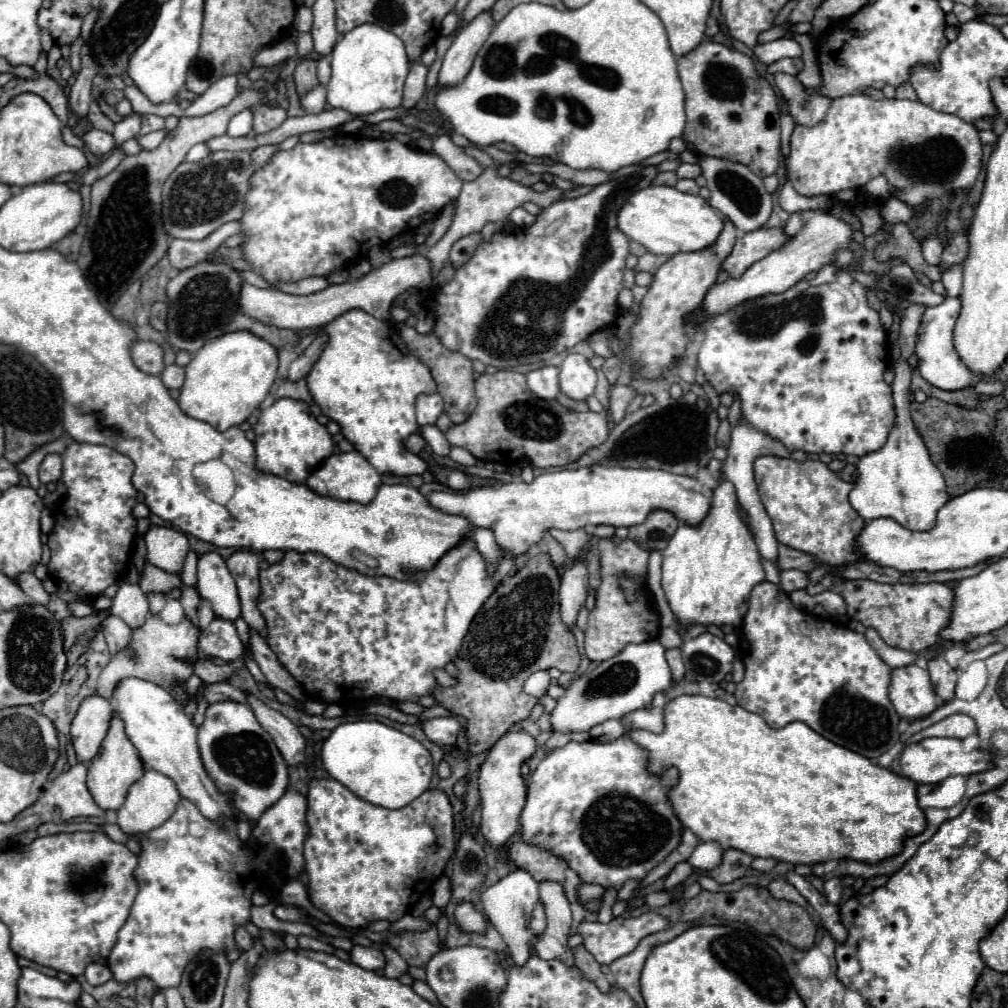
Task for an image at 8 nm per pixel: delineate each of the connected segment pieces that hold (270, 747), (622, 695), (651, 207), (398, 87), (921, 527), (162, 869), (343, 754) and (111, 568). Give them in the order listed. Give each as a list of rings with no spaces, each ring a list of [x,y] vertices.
[[[221,701],[207,707],[205,721],[199,727],[197,743],[205,769],[213,777],[215,785],[221,791],[233,793],[235,807],[247,815],[251,829],[255,829],[261,813],[269,809],[289,785],[287,765],[269,733],[261,729],[249,705]]]
[[[657,639],[627,645],[619,655],[603,661],[591,673],[581,675],[565,689],[565,695],[557,699],[557,707],[549,715],[551,731],[583,733],[607,719],[621,719],[625,713],[633,713],[649,705],[653,695],[665,691],[669,685],[671,669],[665,661],[665,647]]]
[[[651,185],[647,189],[639,189],[637,193],[633,193],[625,201],[625,205],[621,205],[621,209],[617,213],[617,227],[631,241],[637,241],[639,245],[643,245],[649,253],[655,253],[655,255],[675,255],[677,251],[699,251],[699,249],[705,249],[705,247],[713,245],[715,239],[719,237],[719,231],[723,229],[723,219],[699,195],[681,193],[675,187],[667,187],[667,185]]]
[[[365,23],[341,37],[331,51],[331,81],[327,101],[331,107],[349,111],[351,115],[369,115],[381,109],[397,109],[403,99],[403,85],[409,73],[409,59],[403,41],[381,29],[381,25]]]
[[[909,305],[903,311],[901,319],[901,329],[897,343],[901,347],[901,359],[895,361],[891,367],[895,371],[895,379],[891,383],[893,389],[893,401],[895,401],[895,425],[889,433],[887,443],[869,455],[863,455],[859,459],[859,477],[855,481],[855,489],[849,493],[851,507],[865,519],[877,519],[877,517],[889,517],[903,525],[909,531],[929,531],[935,525],[937,511],[949,501],[945,480],[941,471],[933,465],[929,459],[927,447],[913,427],[911,415],[909,415],[909,383],[911,383],[911,367],[907,359],[915,351],[915,341],[917,341],[917,331],[921,323],[921,315],[925,311],[925,305]]]
[[[181,799],[181,801],[179,801],[175,813],[173,813],[161,827],[157,827],[157,829],[153,829],[153,831],[149,831],[149,833],[145,835],[145,839],[141,841],[141,847],[143,847],[143,851],[141,851],[141,855],[139,855],[139,865],[137,865],[137,869],[135,869],[135,879],[137,879],[137,883],[139,883],[139,893],[137,893],[137,897],[135,897],[135,901],[133,901],[129,919],[127,919],[125,925],[119,929],[119,935],[117,935],[117,941],[115,941],[115,947],[113,947],[111,955],[109,955],[109,959],[107,959],[107,965],[109,965],[111,973],[113,973],[113,979],[115,979],[115,981],[121,981],[121,983],[129,983],[129,981],[135,981],[137,977],[143,977],[143,975],[145,975],[145,977],[151,977],[159,989],[177,987],[177,985],[181,983],[181,973],[183,973],[185,965],[189,963],[189,959],[191,959],[195,953],[199,953],[201,949],[213,949],[213,951],[227,951],[227,949],[231,949],[231,947],[235,945],[235,941],[233,941],[235,927],[237,927],[237,925],[245,925],[245,923],[249,921],[249,915],[251,915],[251,913],[249,913],[249,911],[251,911],[251,893],[255,891],[255,885],[245,887],[245,885],[241,883],[239,865],[249,865],[249,861],[253,859],[253,853],[251,853],[251,849],[247,849],[247,847],[237,839],[237,825],[235,825],[235,821],[227,821],[227,827],[223,829],[223,827],[219,827],[217,823],[205,819],[205,817],[199,813],[199,809],[197,809],[191,801],[187,801],[187,799]]]
[[[351,721],[337,725],[321,743],[321,761],[333,779],[343,783],[363,801],[385,809],[409,805],[429,789],[433,775],[429,751],[413,737],[379,721]]]
[[[71,443],[63,453],[63,485],[67,487],[67,497],[61,505],[63,523],[55,519],[55,527],[49,533],[49,549],[51,549],[51,561],[47,563],[47,573],[51,579],[67,583],[69,591],[79,595],[83,601],[95,599],[103,595],[103,591],[119,583],[127,563],[129,563],[129,551],[137,533],[137,519],[133,517],[133,507],[137,503],[137,489],[131,483],[133,477],[133,461],[115,449],[109,449],[105,445],[91,445],[91,443]]]

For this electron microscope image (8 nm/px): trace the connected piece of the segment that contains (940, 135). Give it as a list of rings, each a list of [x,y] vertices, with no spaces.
[[[847,95],[831,101],[831,107],[821,123],[815,127],[797,125],[789,155],[785,157],[785,177],[795,191],[805,197],[835,195],[843,189],[861,189],[871,179],[885,175],[891,193],[909,207],[917,207],[927,199],[939,199],[945,193],[971,191],[981,171],[981,141],[975,125],[965,123],[957,115],[947,115],[907,99],[883,99],[875,101],[867,95]]]

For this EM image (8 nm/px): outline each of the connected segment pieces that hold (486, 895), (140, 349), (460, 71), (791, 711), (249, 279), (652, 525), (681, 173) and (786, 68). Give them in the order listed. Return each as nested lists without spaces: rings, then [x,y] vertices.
[[[515,869],[507,877],[497,881],[495,885],[483,889],[483,893],[481,893],[481,909],[487,915],[487,919],[493,923],[493,927],[501,933],[503,941],[509,947],[509,955],[517,965],[525,965],[525,961],[529,959],[529,947],[531,947],[531,939],[533,939],[529,919],[531,919],[533,907],[539,901],[537,887],[539,887],[539,883],[533,879],[533,875],[529,871]]]
[[[137,341],[131,349],[131,357],[133,357],[133,363],[141,371],[151,373],[151,375],[159,375],[165,367],[163,349],[153,341]]]
[[[491,11],[479,13],[471,23],[467,23],[459,35],[455,37],[453,45],[443,57],[443,65],[439,71],[439,85],[457,85],[469,73],[475,55],[479,53],[481,45],[487,41],[495,21]]]
[[[761,583],[753,587],[741,633],[745,677],[737,685],[735,697],[743,709],[761,715],[775,729],[793,721],[803,721],[825,739],[867,759],[877,759],[895,743],[899,743],[899,715],[887,697],[891,667],[867,643],[865,635],[797,609],[789,601],[789,595],[773,583]]]
[[[239,271],[239,277],[241,277],[245,283],[255,285],[255,287],[271,287],[261,275],[257,275],[257,273],[253,273],[253,271]]]
[[[655,509],[641,525],[629,527],[629,539],[633,539],[645,551],[663,551],[679,527],[679,519],[665,509]]]
[[[681,163],[677,169],[677,177],[679,179],[695,179],[701,175],[701,167],[697,163]]]
[[[781,59],[773,65],[767,67],[769,73],[777,73],[777,71],[783,71],[783,73],[789,73],[789,75],[797,75],[801,71],[801,59]]]

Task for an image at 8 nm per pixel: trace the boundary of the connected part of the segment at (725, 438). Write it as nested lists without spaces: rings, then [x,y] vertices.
[[[723,419],[719,423],[719,429],[717,429],[717,445],[727,447],[729,445],[729,437],[731,437],[731,423],[727,419]]]

